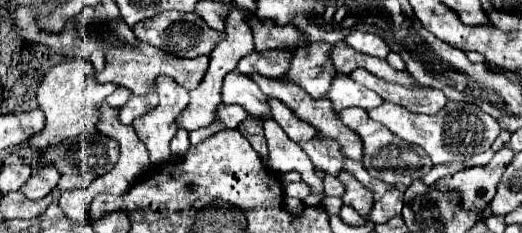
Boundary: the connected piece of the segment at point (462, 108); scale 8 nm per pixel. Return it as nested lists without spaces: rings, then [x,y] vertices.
[[[383,102],[381,106],[369,110],[369,116],[383,126],[387,126],[393,134],[403,138],[405,142],[421,146],[433,164],[443,162],[465,162],[475,154],[481,154],[491,148],[499,134],[499,122],[493,120],[489,114],[481,112],[475,104],[461,104],[461,102],[449,102],[441,112],[429,116],[429,114],[417,114],[409,112],[407,108]]]

